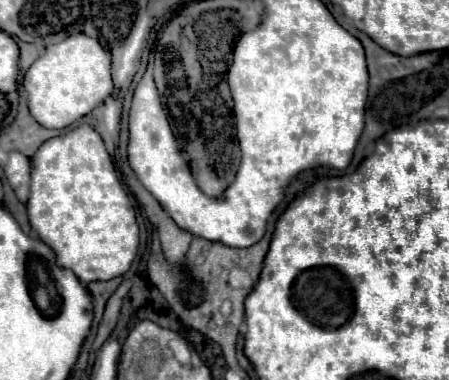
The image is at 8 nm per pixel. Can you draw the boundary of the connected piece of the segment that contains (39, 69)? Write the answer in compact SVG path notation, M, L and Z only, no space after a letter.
M70 34L66 40L46 48L26 72L22 84L28 92L28 108L34 120L44 128L62 130L90 114L112 94L110 54L94 38L86 34Z

